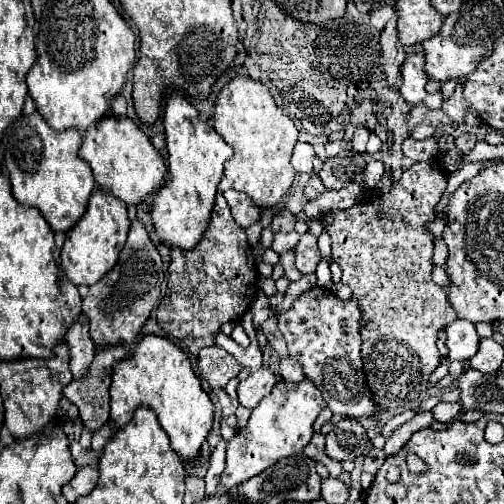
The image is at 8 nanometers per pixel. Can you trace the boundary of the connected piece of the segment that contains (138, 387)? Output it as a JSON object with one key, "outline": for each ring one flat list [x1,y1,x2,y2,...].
{"outline":[[145,335,121,363,113,365,109,393,111,421,117,427,127,425,137,407,151,407,169,435,171,447,183,457,183,461,193,463,199,457,199,447,211,431,213,403,203,391,187,353,183,353,173,341,159,335]]}

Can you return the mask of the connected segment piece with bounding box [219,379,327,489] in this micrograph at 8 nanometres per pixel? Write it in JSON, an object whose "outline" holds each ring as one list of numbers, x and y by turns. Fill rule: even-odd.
{"outline":[[303,379,299,383,277,381,273,391,259,401,259,405,251,411,249,423,241,429,229,443,225,451,225,471,221,473,221,483,231,489,247,479,259,475,267,467,275,465,281,457,301,453,303,447,313,437,313,423,317,415,325,409,325,399,317,385,311,379]]}

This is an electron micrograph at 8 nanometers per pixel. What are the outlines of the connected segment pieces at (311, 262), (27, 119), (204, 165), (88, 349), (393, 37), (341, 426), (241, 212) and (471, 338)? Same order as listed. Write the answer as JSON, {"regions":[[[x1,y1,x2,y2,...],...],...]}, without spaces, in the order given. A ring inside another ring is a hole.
{"regions":[[[303,233,297,247,295,247,295,267,297,267,297,271,301,271,303,275,315,273,319,259,321,259,321,255,319,255,319,249,317,249,317,237,313,237,311,233]],[[35,111,21,115,5,131,5,169,11,179,13,197,23,205,37,207,53,231,69,231,87,209,87,199,95,187,95,179,87,163,77,155,81,135,77,129,55,131,45,117]],[[171,93,165,103,165,117,163,117,165,137,167,137,167,179,165,185,159,189,153,201,153,223,155,231,161,237,161,241,169,247,183,247,191,249,195,247,195,241,199,241,199,235,207,229,211,207,215,203,217,185,223,177,223,165,233,155,231,147,221,139,221,135,205,121,199,119,197,109,191,105,189,99,185,99,181,93]],[[79,315,75,323,69,327,65,341,69,343,71,349,71,371,73,377,83,377,87,373,87,367,95,355,95,345,89,337,89,319,87,315]],[[395,17,389,19,385,29,381,31,379,43,381,43,381,49,383,49,383,57,385,57,385,65,383,65,385,83,387,83,387,87,395,87,397,79,399,79,399,67,405,59,405,49,399,43,397,31,395,31]],[[341,419,333,425,333,431,327,433,325,453,335,461,355,461,357,457,361,457,365,453,367,445,369,445,369,439,367,439,367,433,365,433,363,425,355,419]],[[227,189,227,191,223,191,223,195,225,195,225,199,231,207,233,219,239,223,239,227,249,227,255,221,259,221,261,209,257,207,257,203,249,195,239,193,235,189]],[[455,319,447,329,447,347,451,361,467,361,477,353,479,335,467,319]]]}

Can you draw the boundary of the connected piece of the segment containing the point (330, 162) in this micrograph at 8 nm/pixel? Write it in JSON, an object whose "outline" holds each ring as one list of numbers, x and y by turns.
{"outline":[[341,151,337,157,327,159,319,171,319,179,327,189,343,189,351,181,359,181,365,167,365,157,355,151]]}

